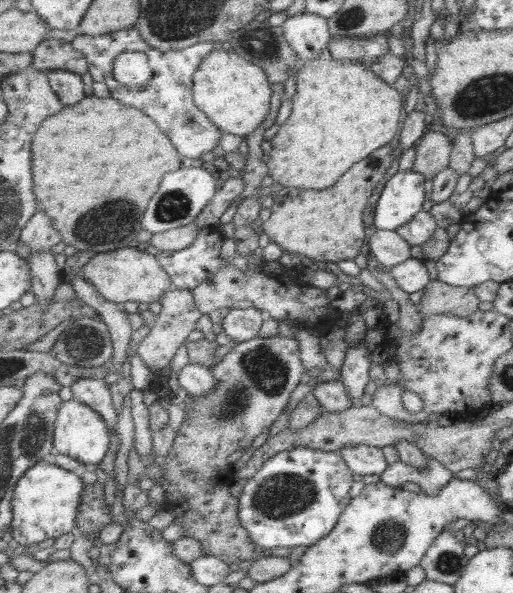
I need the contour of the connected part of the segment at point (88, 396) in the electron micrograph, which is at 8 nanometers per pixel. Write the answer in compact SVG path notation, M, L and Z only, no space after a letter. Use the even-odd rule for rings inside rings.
M82 377L74 384L74 398L93 406L105 416L110 428L118 428L120 412L115 407L111 385L104 379Z

